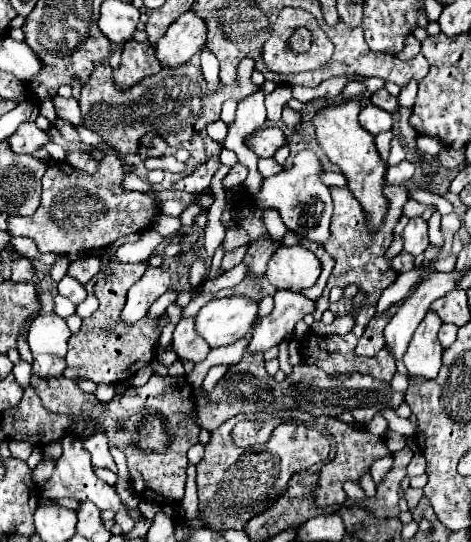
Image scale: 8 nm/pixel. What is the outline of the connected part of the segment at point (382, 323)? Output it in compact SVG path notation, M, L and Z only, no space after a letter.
M403 302L393 304L387 312L375 314L375 316L369 320L369 324L365 326L363 336L359 338L359 342L357 342L357 346L355 346L355 354L357 354L357 356L375 356L375 354L385 346L383 330L385 330L387 322L395 316L395 312L397 312L397 308L399 308L401 304L403 304Z

